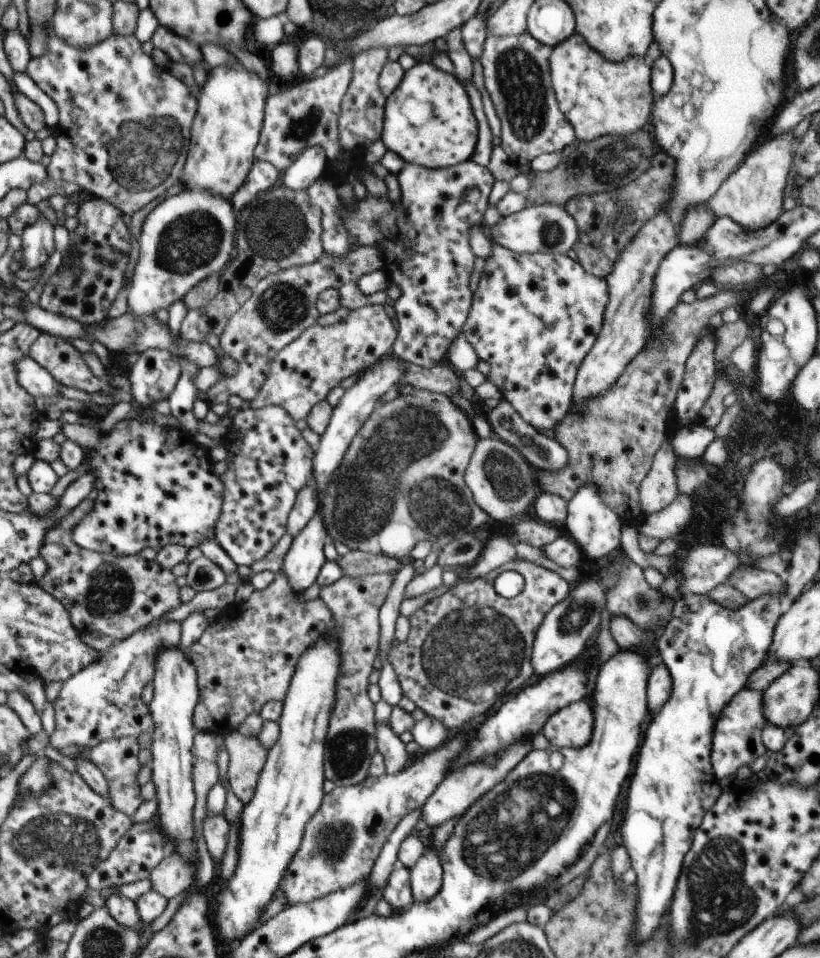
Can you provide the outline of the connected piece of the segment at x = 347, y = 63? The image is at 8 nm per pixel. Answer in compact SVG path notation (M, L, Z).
M344 60L338 66L330 67L320 78L294 82L286 92L268 96L260 139L254 157L257 161L266 161L283 173L308 148L320 148L329 162L338 160L342 148L338 136L338 122L343 97L352 80L353 60Z

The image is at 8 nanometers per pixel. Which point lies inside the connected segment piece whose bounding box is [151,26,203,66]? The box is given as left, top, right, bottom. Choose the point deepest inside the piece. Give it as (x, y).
(178, 50)

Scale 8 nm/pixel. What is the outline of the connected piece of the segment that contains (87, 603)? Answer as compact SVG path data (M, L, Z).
M86 498L70 514L66 514L52 530L48 530L39 551L39 557L46 562L48 572L35 583L66 607L73 627L81 635L99 632L110 636L115 642L122 641L130 634L134 634L136 630L141 630L144 626L149 626L155 619L160 619L166 612L178 608L182 604L179 598L181 588L176 584L176 577L173 576L173 573L162 568L156 560L144 560L140 554L113 556L111 553L98 553L74 544L72 526L76 520L86 516L86 512L92 508L94 508L94 501Z

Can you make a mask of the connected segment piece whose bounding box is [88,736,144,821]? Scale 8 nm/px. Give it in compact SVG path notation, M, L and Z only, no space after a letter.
M136 737L116 738L114 740L101 741L96 747L88 749L88 758L94 762L94 765L102 772L108 784L108 796L111 806L126 814L132 821L136 810L143 804L140 784L138 784L138 772L140 771L140 762L138 754L140 752L138 740Z

